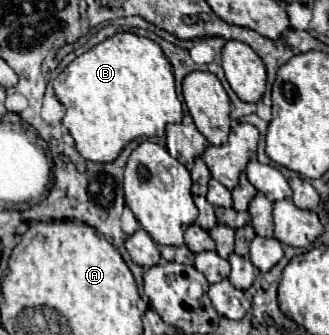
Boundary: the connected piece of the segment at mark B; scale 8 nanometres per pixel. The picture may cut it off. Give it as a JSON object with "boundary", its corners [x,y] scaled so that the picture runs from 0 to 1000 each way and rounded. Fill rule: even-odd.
{"boundary":[[[356,99],[216,182],[185,230],[191,236],[173,260],[173,290],[204,325],[191,373],[228,415],[228,445],[264,481],[337,487],[392,421],[422,409],[495,409],[514,367],[550,367],[556,325],[532,278],[520,194],[508,176],[495,176],[483,134],[447,110],[422,110],[410,99]]]}

